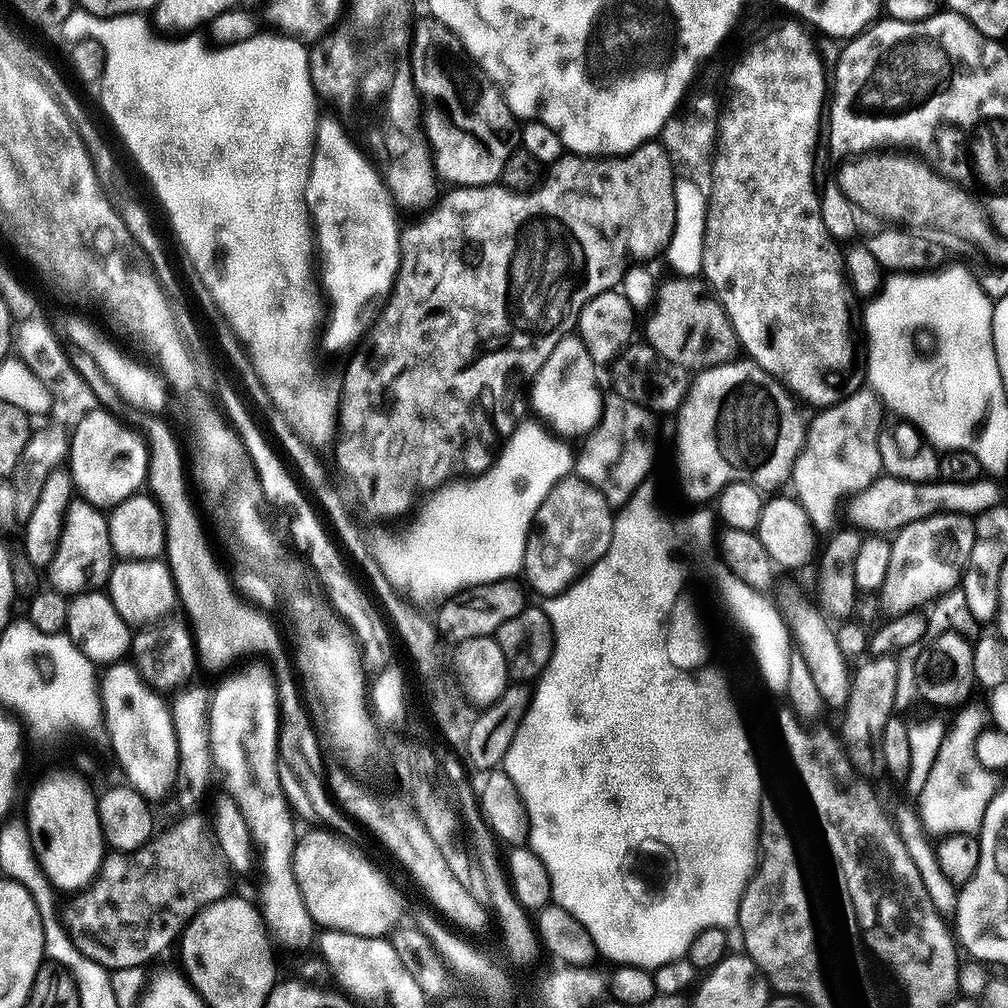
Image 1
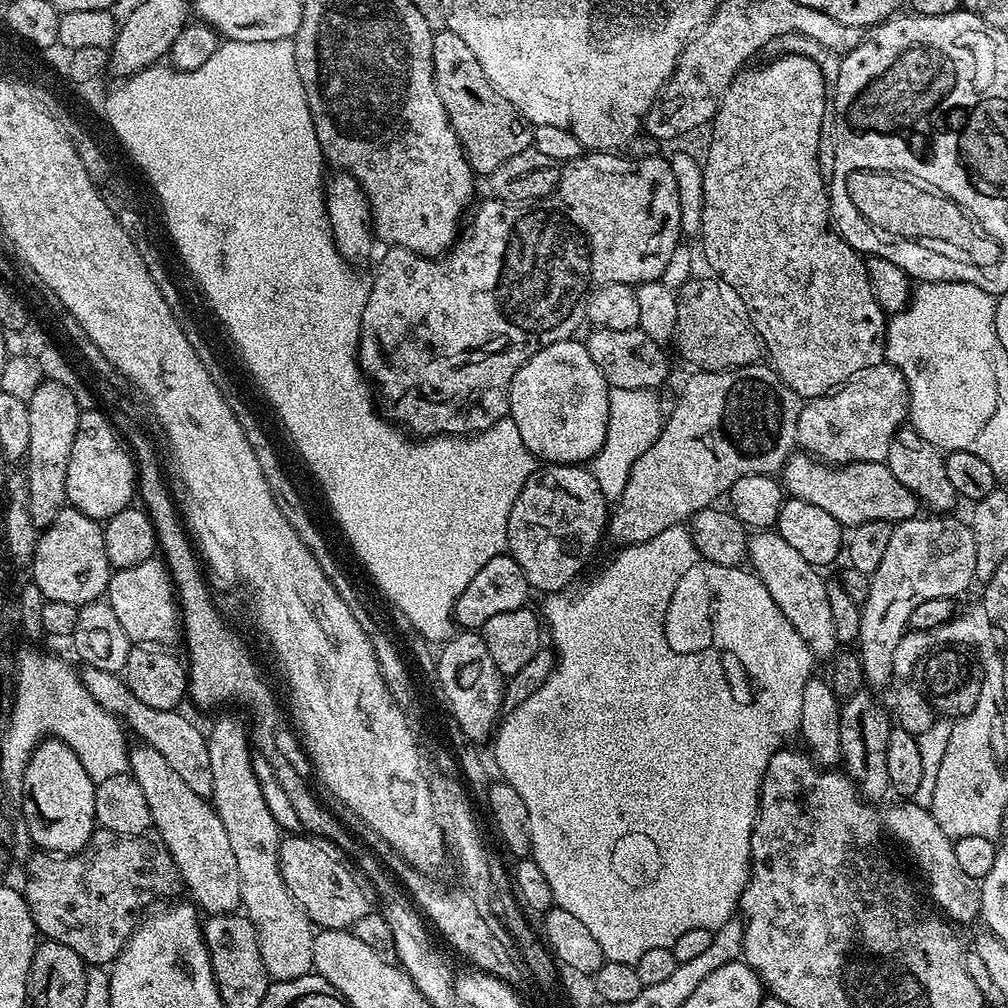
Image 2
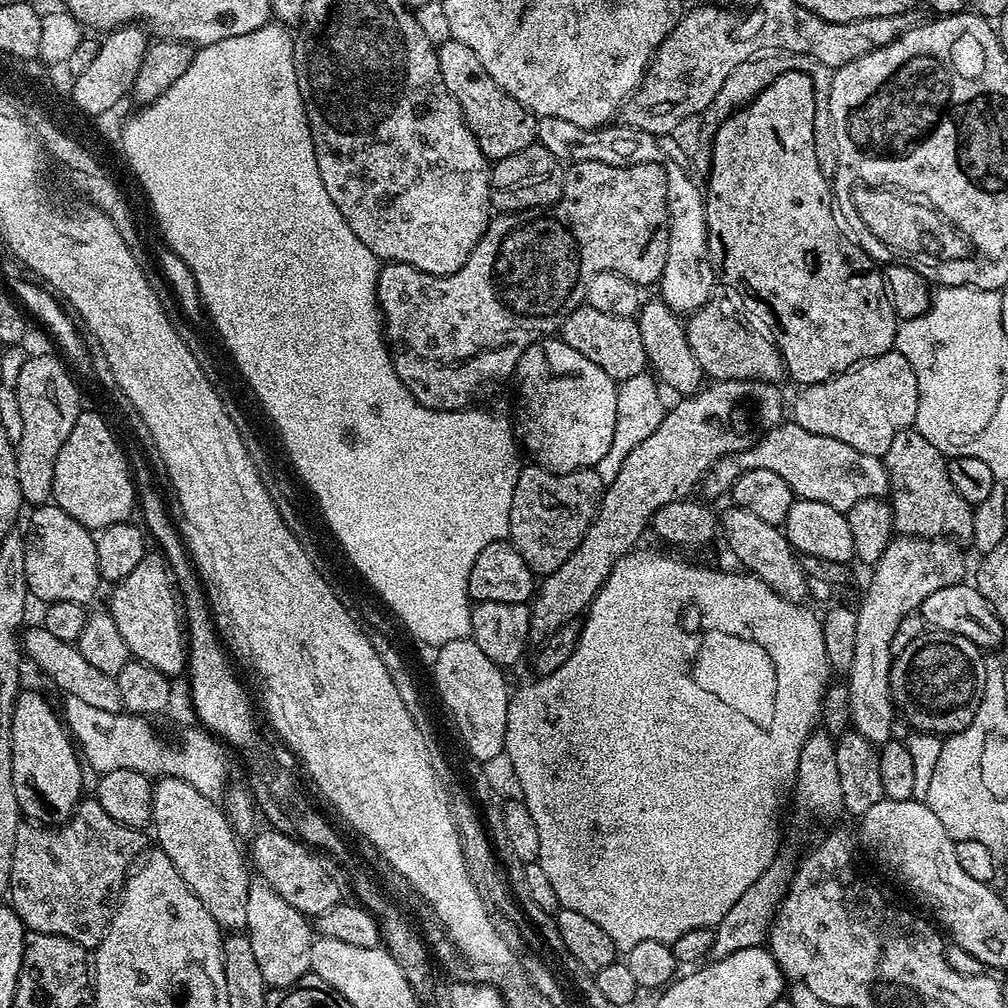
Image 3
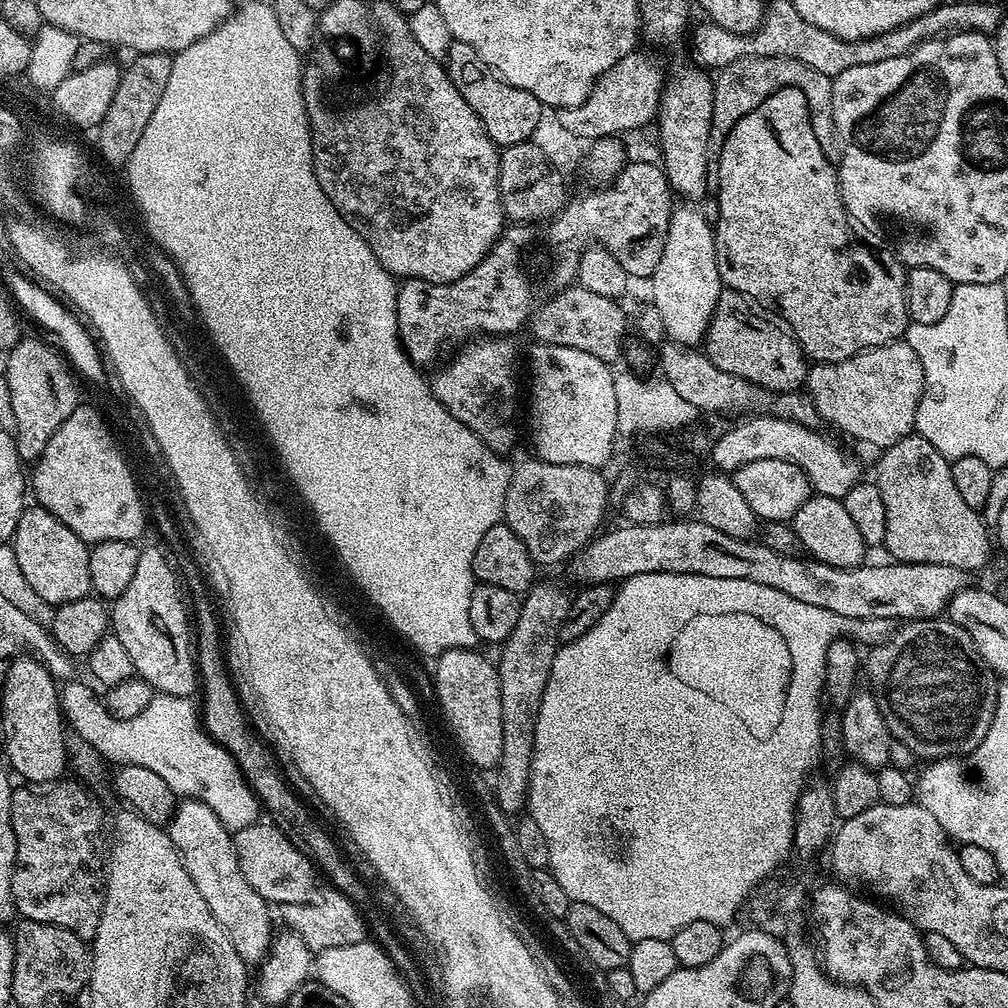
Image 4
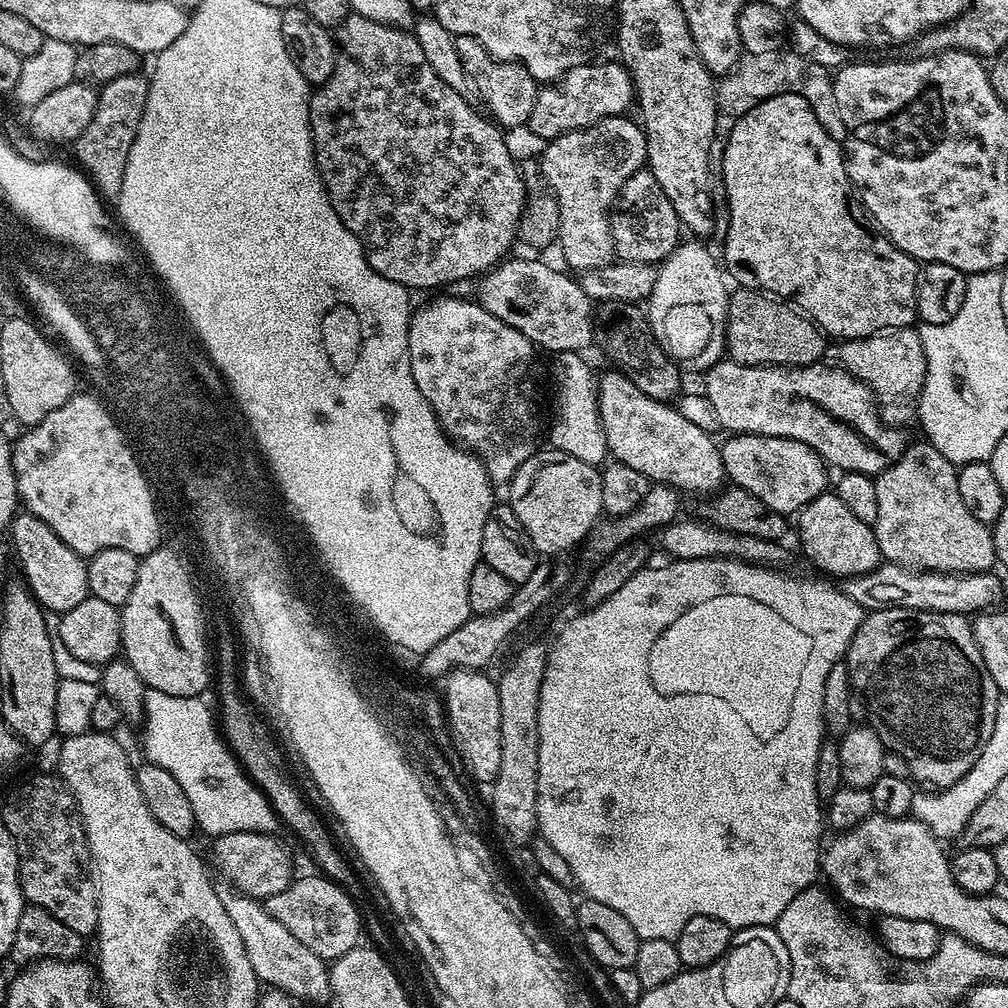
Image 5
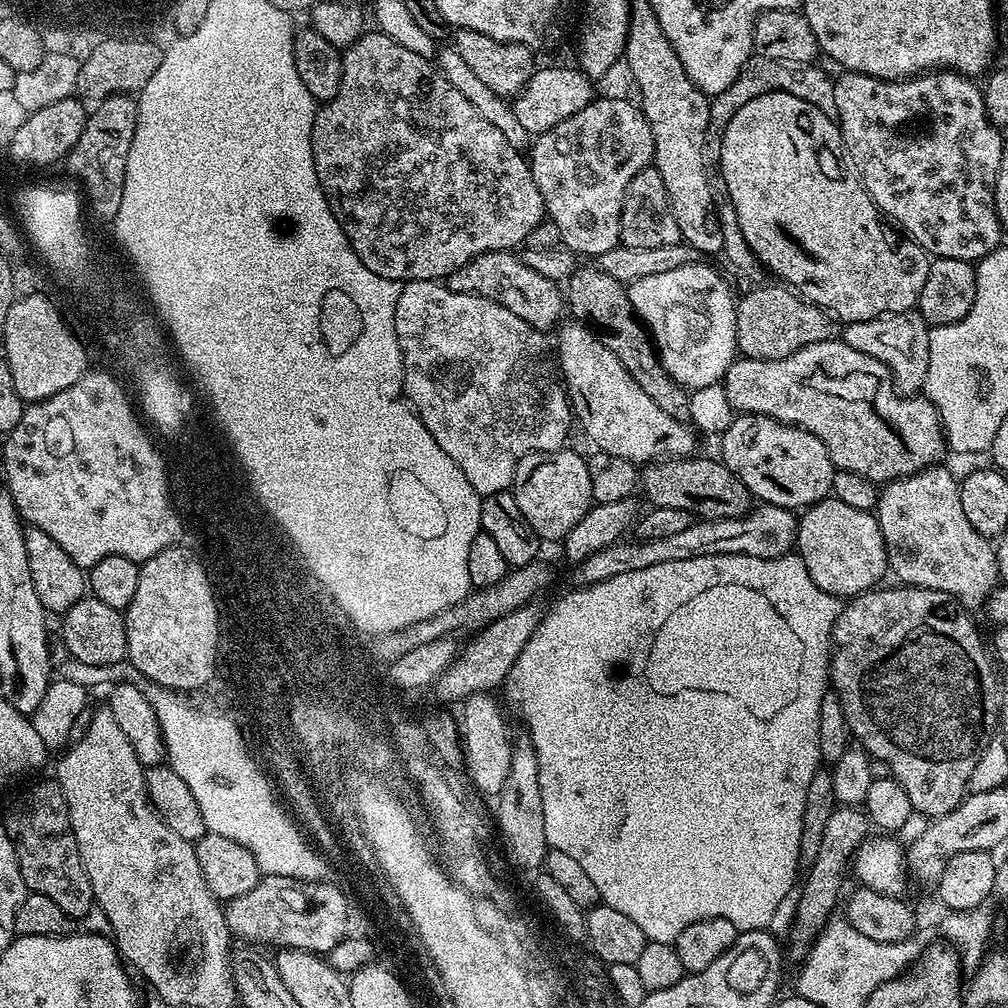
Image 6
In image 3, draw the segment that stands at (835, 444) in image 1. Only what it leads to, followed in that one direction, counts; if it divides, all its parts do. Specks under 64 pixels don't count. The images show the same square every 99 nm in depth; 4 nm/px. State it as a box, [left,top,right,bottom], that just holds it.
[790,350,918,458]

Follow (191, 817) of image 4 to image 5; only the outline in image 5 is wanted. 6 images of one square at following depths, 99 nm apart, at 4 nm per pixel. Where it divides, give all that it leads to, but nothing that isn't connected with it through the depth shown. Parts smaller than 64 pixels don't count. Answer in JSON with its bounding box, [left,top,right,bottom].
[220,890,332,1004]

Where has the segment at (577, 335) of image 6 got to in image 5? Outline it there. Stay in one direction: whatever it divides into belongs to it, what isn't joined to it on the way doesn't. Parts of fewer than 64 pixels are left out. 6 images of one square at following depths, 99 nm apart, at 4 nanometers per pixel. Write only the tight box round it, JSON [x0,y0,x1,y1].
[597,370,725,494]

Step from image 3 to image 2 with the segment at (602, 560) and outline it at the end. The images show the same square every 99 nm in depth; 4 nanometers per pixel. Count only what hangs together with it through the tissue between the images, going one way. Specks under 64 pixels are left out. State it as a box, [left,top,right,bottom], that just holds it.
[606,362,802,546]

